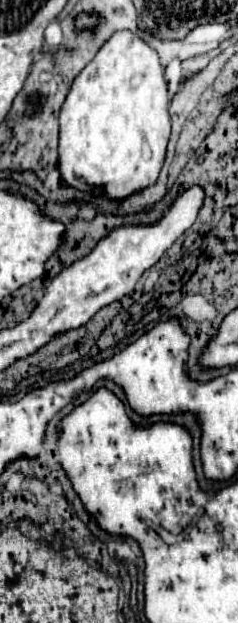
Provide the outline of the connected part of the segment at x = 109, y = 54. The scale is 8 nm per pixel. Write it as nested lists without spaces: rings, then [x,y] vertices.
[[[117,31],[79,73],[59,115],[59,173],[67,187],[79,191],[103,189],[109,199],[121,201],[155,185],[171,133],[169,95],[159,55],[131,31]]]

